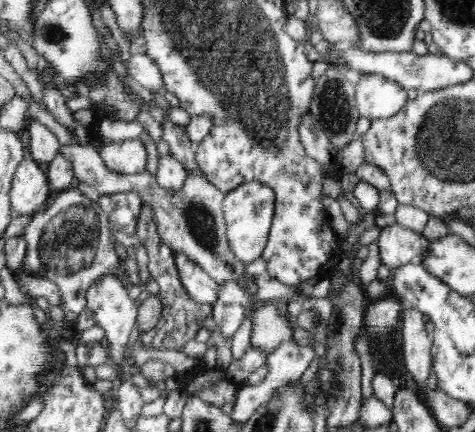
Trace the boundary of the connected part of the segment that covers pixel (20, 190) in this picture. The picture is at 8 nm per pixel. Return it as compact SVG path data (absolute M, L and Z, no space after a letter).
M30 156L24 157L17 166L9 193L11 211L32 216L46 207L50 194L46 169Z

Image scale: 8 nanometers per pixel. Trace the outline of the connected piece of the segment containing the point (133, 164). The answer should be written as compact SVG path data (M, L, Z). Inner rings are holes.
M140 139L108 142L98 150L104 164L118 174L139 174L146 169L146 147Z

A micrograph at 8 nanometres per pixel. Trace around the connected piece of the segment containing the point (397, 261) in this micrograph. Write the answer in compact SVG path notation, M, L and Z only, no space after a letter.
M397 223L382 228L376 242L382 263L390 269L416 262L419 256L427 252L431 244L422 234L406 229Z

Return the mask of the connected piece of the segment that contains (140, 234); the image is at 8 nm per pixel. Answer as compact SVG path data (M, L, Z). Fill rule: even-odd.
M147 203L142 204L139 222L136 224L136 236L148 252L148 270L151 278L156 280L156 284L159 286L158 297L162 303L162 316L158 324L153 328L151 333L140 333L138 339L145 346L151 348L168 348L181 351L184 343L194 339L195 335L202 328L204 320L208 316L211 316L212 309L205 308L200 303L194 302L194 300L189 298L186 289L184 289L184 286L180 282L180 275L176 268L175 253L159 236L157 223L155 222L155 213Z

